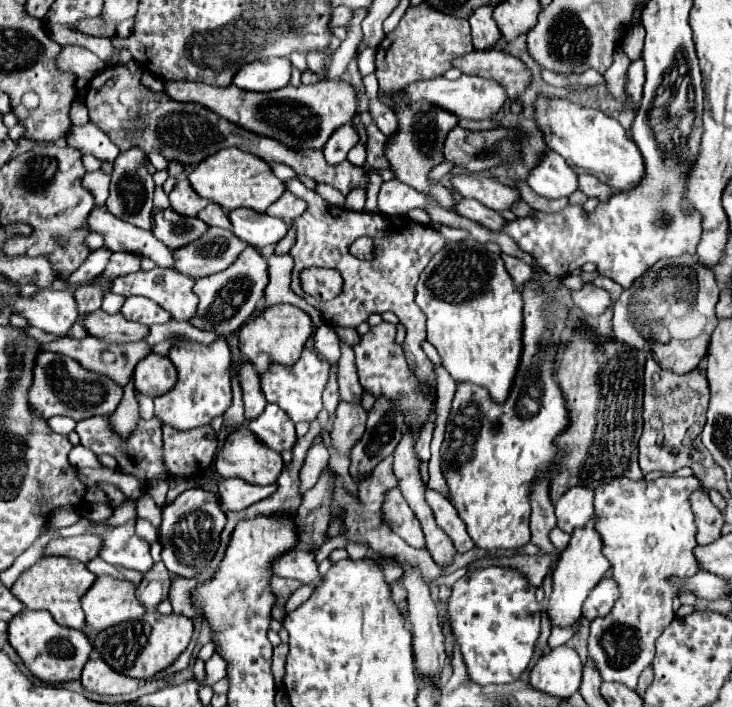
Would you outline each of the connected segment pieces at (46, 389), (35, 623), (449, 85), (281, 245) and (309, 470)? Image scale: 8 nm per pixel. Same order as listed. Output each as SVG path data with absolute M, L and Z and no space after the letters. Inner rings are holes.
M41 352L35 360L33 384L29 388L27 400L33 414L41 416L43 420L49 420L53 416L69 416L75 422L81 422L91 416L113 414L113 410L121 400L121 394L123 394L123 388L113 384L107 376L87 372L73 358L55 354L55 352Z
M45 610L19 612L9 620L7 634L9 634L9 644L15 648L15 652L29 668L29 672L45 682L65 682L79 678L91 652L91 644L81 630L59 626L53 620L53 616Z
M461 74L455 82L451 82L447 78L435 78L435 80L411 84L407 88L407 96L411 100L427 100L431 104L437 104L437 106L457 114L459 118L471 118L471 120L493 118L493 114L497 114L503 108L503 104L507 102L507 92L501 84L495 84L495 80L483 80L481 76L467 76L467 74Z
M291 227L285 237L276 244L274 253L279 255L288 253L295 241L296 232L293 227Z
M317 442L317 444L309 450L307 462L305 462L303 472L301 472L301 486L303 486L301 492L307 492L309 488L315 486L315 482L317 482L321 470L325 468L323 464L327 464L327 460L329 460L329 452L327 452L325 442Z

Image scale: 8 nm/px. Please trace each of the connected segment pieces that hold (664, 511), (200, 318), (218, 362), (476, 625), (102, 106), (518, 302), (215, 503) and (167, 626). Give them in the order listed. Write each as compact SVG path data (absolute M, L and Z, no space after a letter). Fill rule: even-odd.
M617 476L595 488L595 516L597 530L603 538L603 554L611 562L613 578L621 590L621 596L615 602L613 610L607 616L595 618L591 622L591 632L587 638L589 660L595 664L603 682L621 682L635 690L639 674L653 662L655 640L661 636L665 624L671 624L675 618L673 598L677 592L671 584L671 576L683 580L683 576L695 576L695 572L699 572L699 562L693 554L697 546L697 528L687 498L700 485L701 482L695 480L695 476L661 476L655 480L627 480L625 476Z
M247 246L243 254L235 260L235 264L231 264L227 270L195 280L193 292L199 296L199 308L191 324L201 330L217 330L221 336L239 330L253 316L259 300L263 298L267 280L269 280L269 272L265 258L257 248Z
M175 338L175 340L179 344L169 352L169 358L179 372L179 382L171 392L155 398L153 402L155 402L155 416L159 416L161 424L171 424L171 428L183 432L211 424L213 418L223 416L231 406L231 382L229 382L231 352L225 338L217 338L209 346L191 342L187 338Z
M481 568L481 570L471 570L463 578L459 578L449 596L449 624L451 632L459 644L459 650L463 654L463 662L467 666L469 678L479 684L509 684L521 678L525 668L529 666L533 654L535 654L535 642L541 634L539 622L541 622L541 612L539 604L535 600L535 588L529 586L529 582L517 572L509 568Z
M117 64L107 66L87 84L85 104L89 108L89 122L103 130L121 152L127 152L127 148L143 148L145 154L159 152L169 162L179 160L183 166L193 166L223 148L235 146L263 158L265 162L287 164L299 176L313 178L317 184L331 184L333 188L343 192L343 196L347 196L355 188L367 190L367 166L355 166L349 160L331 166L325 162L321 150L295 152L279 144L277 140L257 136L253 132L247 132L245 128L239 128L237 124L231 124L229 120L223 120L221 116L215 116L215 112L203 108L203 104L179 104L165 92L161 92L159 100L157 92L141 84L141 76L141 68L137 72L131 72L127 66Z
M473 238L447 244L447 248L439 250L421 272L415 302L427 318L427 340L437 348L441 366L451 378L459 384L471 382L487 388L491 400L499 404L507 400L523 350L523 296L507 274L501 256L487 252Z
M193 488L181 492L171 504L163 508L163 522L159 528L159 542L163 544L161 558L167 570L175 576L195 576L199 574L215 556L219 546L219 534L227 518L219 508L219 500L213 492L203 488Z
M147 612L139 620L121 622L99 632L95 638L95 648L101 654L101 658L119 674L131 678L151 678L179 658L179 654L191 642L191 636L193 636L191 618L183 614L161 616L159 612Z

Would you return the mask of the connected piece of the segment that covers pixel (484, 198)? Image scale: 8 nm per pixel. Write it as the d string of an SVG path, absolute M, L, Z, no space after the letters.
M459 174L453 176L451 182L463 198L475 198L497 212L511 210L521 200L519 190L503 186L497 180L487 178L485 174Z

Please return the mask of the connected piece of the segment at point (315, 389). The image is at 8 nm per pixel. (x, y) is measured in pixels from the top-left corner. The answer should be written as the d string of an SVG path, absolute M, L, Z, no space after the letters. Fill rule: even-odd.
M305 346L303 356L295 364L291 364L291 368L283 364L271 364L271 368L267 368L267 372L261 376L261 386L265 384L267 402L281 406L291 416L293 422L301 420L313 422L321 410L321 392L329 380L329 372L331 372L329 360L323 360L313 348Z

